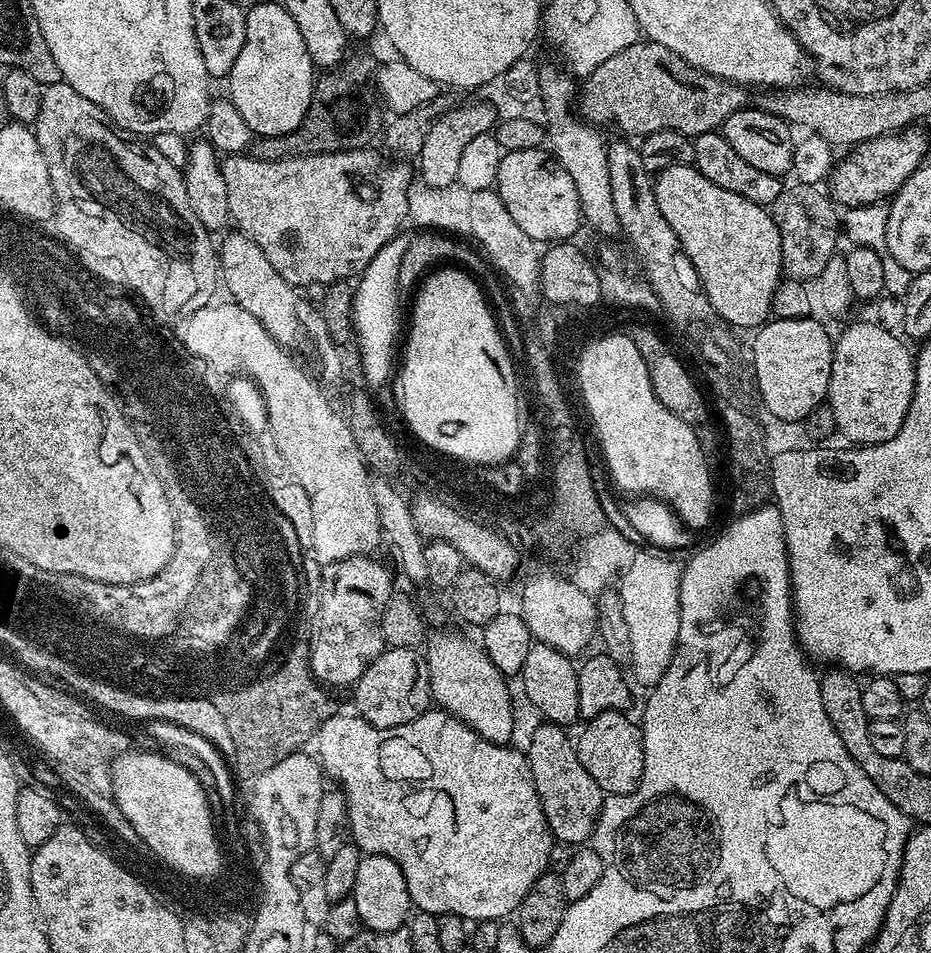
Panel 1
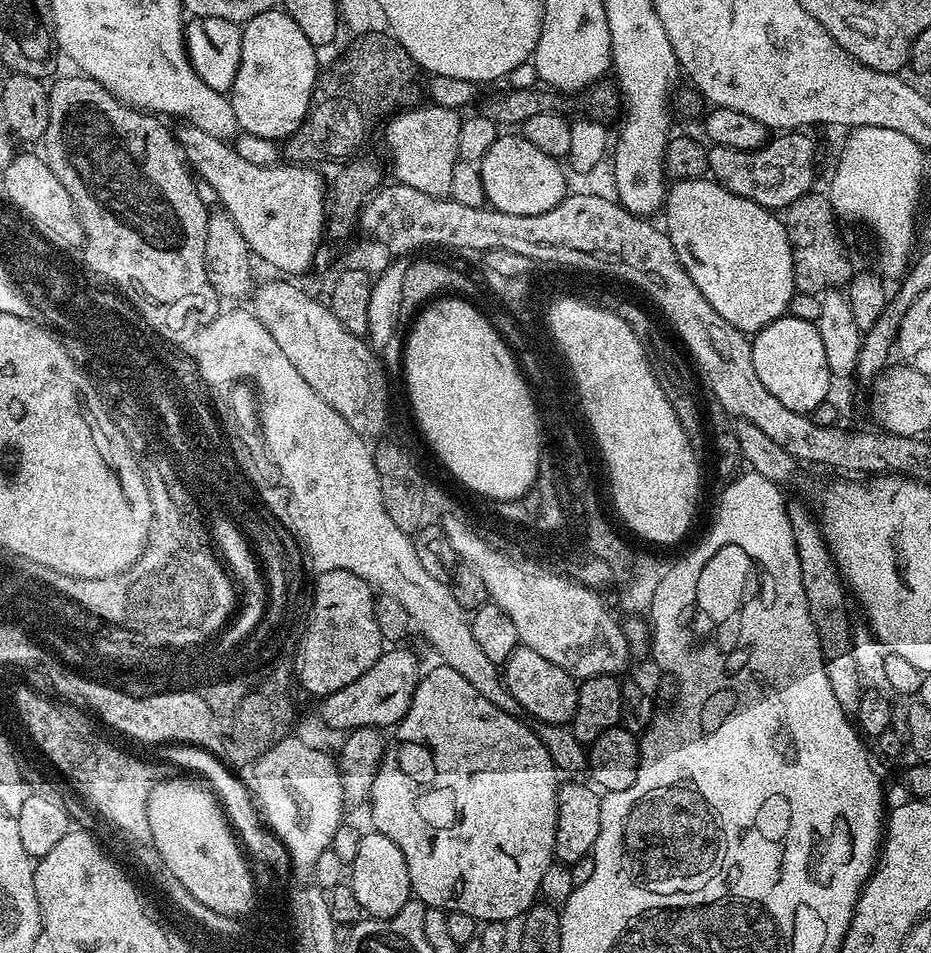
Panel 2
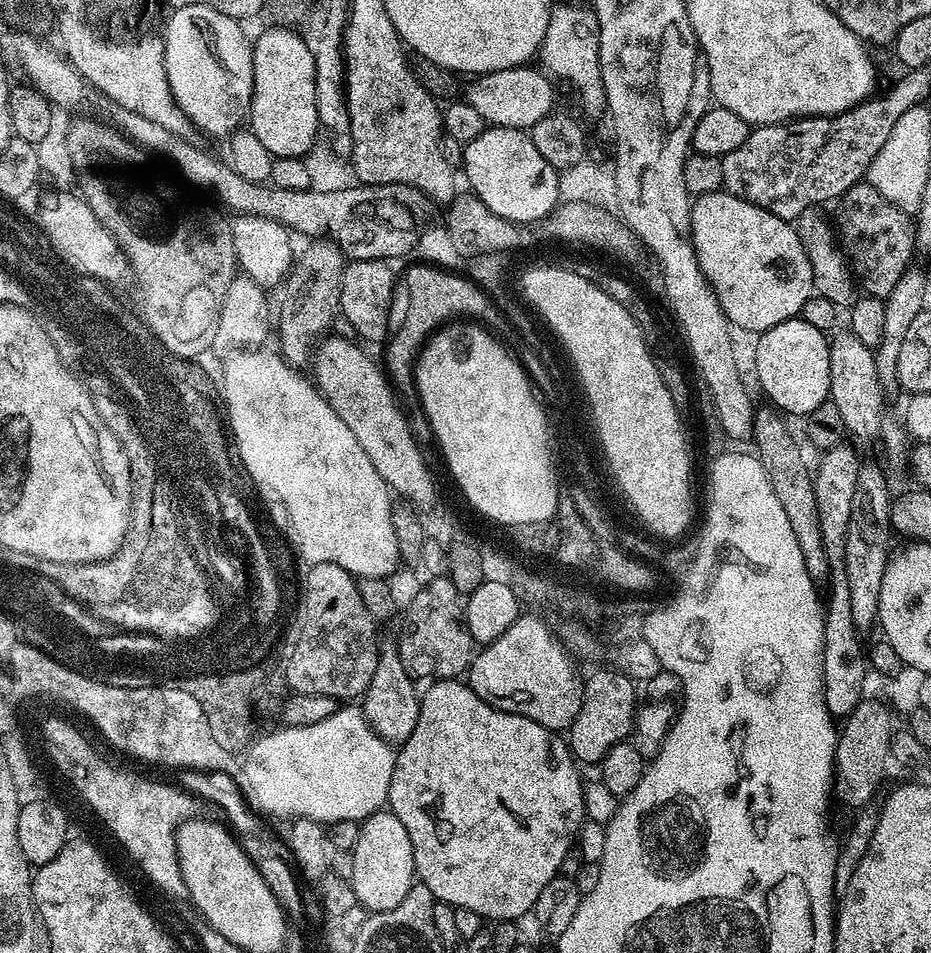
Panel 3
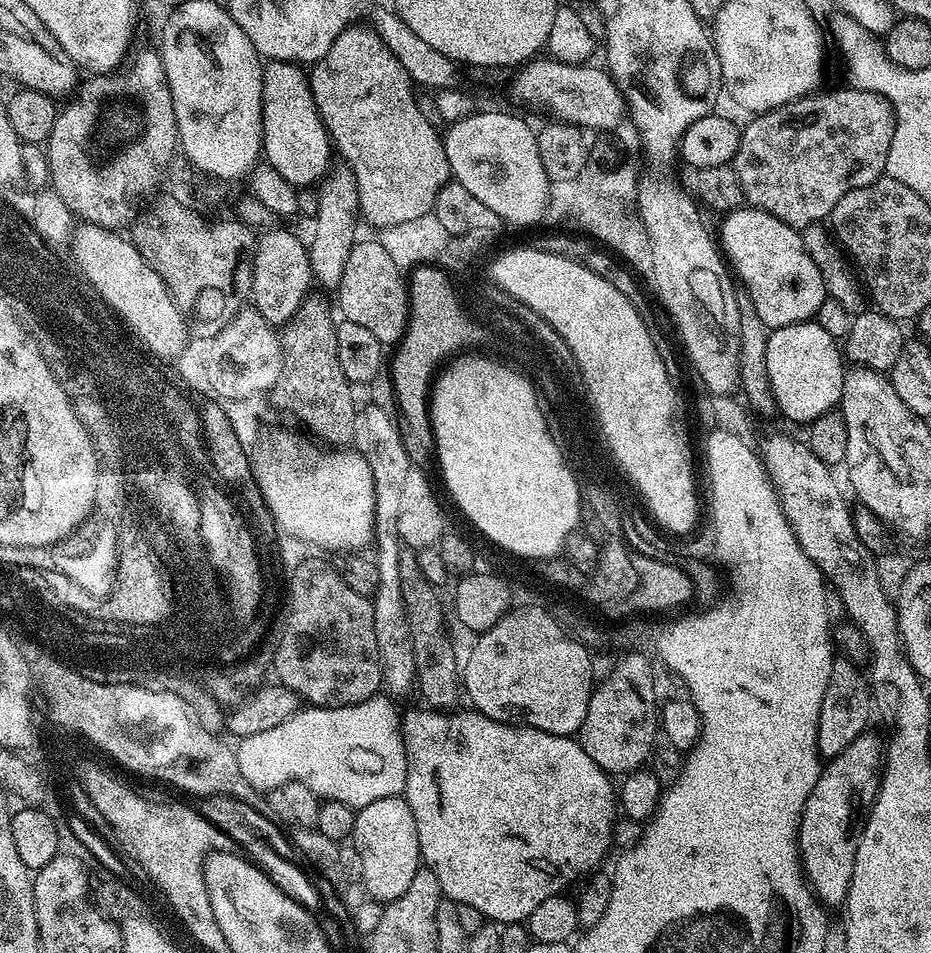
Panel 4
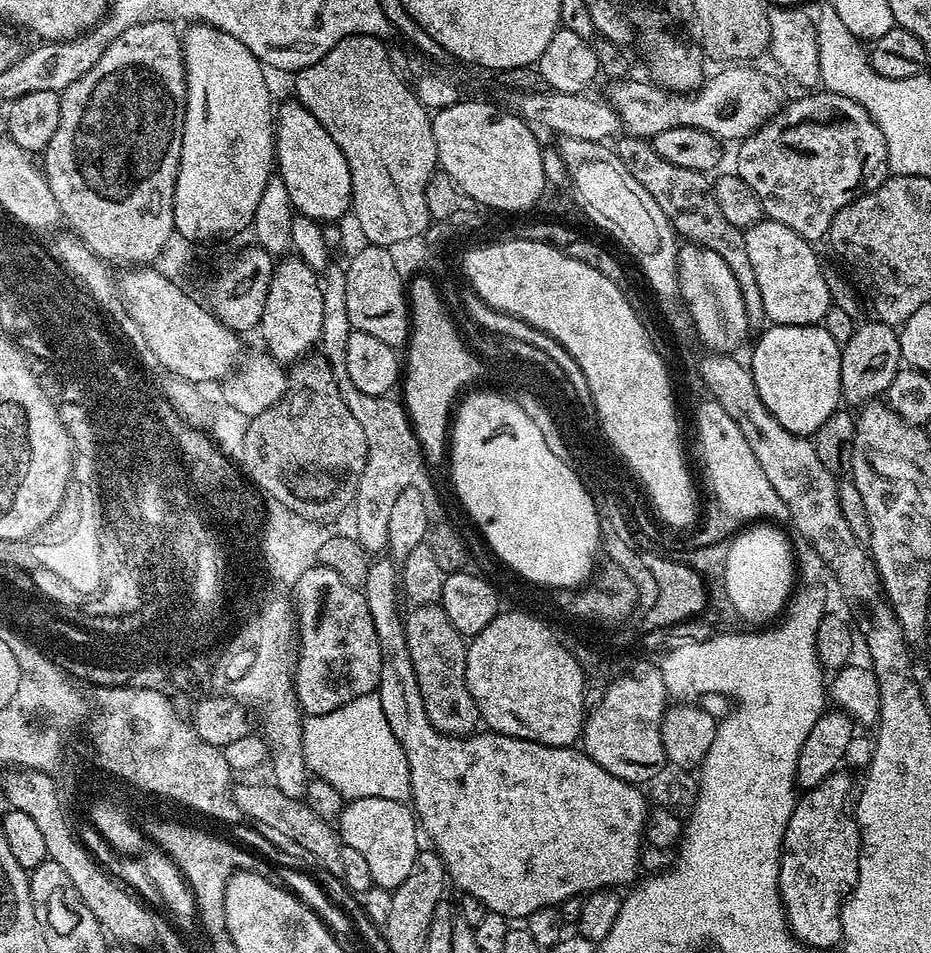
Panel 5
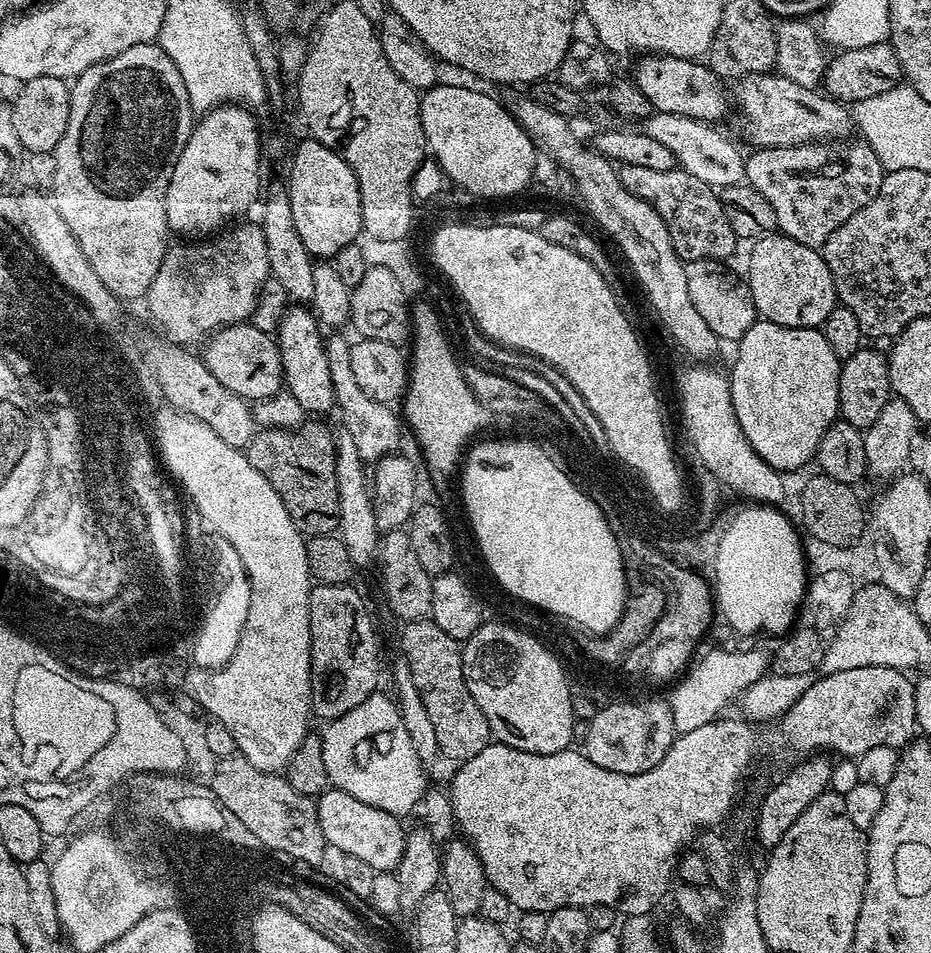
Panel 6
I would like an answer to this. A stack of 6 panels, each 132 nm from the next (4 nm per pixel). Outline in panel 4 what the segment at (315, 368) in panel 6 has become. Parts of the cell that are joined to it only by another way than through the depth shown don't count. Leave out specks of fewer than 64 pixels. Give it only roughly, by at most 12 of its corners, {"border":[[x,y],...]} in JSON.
{"border":[[272,228],[256,241],[250,296],[274,326],[312,286],[307,245]]}

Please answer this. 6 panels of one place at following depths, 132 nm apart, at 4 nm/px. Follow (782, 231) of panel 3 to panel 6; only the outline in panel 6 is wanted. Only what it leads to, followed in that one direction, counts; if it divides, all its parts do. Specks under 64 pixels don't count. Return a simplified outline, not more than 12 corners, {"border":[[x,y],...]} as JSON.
{"border":[[783,234],[748,256],[757,313],[787,328],[837,307],[823,255]]}

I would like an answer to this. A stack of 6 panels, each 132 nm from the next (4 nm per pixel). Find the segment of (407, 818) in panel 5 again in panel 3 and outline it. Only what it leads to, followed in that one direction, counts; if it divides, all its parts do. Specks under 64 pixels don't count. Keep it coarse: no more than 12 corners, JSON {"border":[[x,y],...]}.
{"border":[[367,816],[352,889],[369,913],[394,910],[417,879],[406,828]]}

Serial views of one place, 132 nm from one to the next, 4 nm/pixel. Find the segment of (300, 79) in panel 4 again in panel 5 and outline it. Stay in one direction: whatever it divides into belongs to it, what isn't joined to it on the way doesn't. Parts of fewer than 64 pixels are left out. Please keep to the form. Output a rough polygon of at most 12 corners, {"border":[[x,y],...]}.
{"border":[[300,101],[274,112],[274,168],[293,209],[340,222],[350,166]]}

